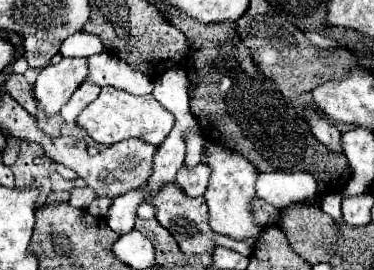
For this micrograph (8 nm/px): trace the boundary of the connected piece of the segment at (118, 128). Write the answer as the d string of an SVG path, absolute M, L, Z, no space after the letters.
M102 88L100 96L80 114L78 124L92 136L94 142L112 146L126 138L140 138L148 144L160 146L174 128L174 116L154 96L134 96L118 88Z

